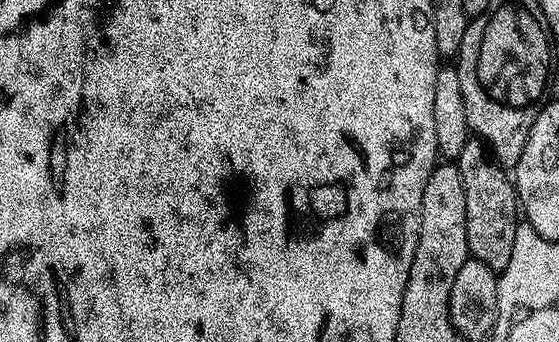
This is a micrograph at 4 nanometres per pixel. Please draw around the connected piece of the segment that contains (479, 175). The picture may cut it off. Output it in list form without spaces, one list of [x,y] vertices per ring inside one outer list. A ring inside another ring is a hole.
[[[475,136],[469,137],[466,148],[462,148],[459,158],[455,159],[455,166],[460,169],[462,176],[462,188],[466,192],[466,240],[468,241],[468,253],[473,258],[482,260],[491,270],[497,272],[504,270],[506,264],[510,264],[510,252],[514,252],[514,240],[518,225],[518,199],[516,187],[509,171],[501,166],[492,157],[488,144]]]

